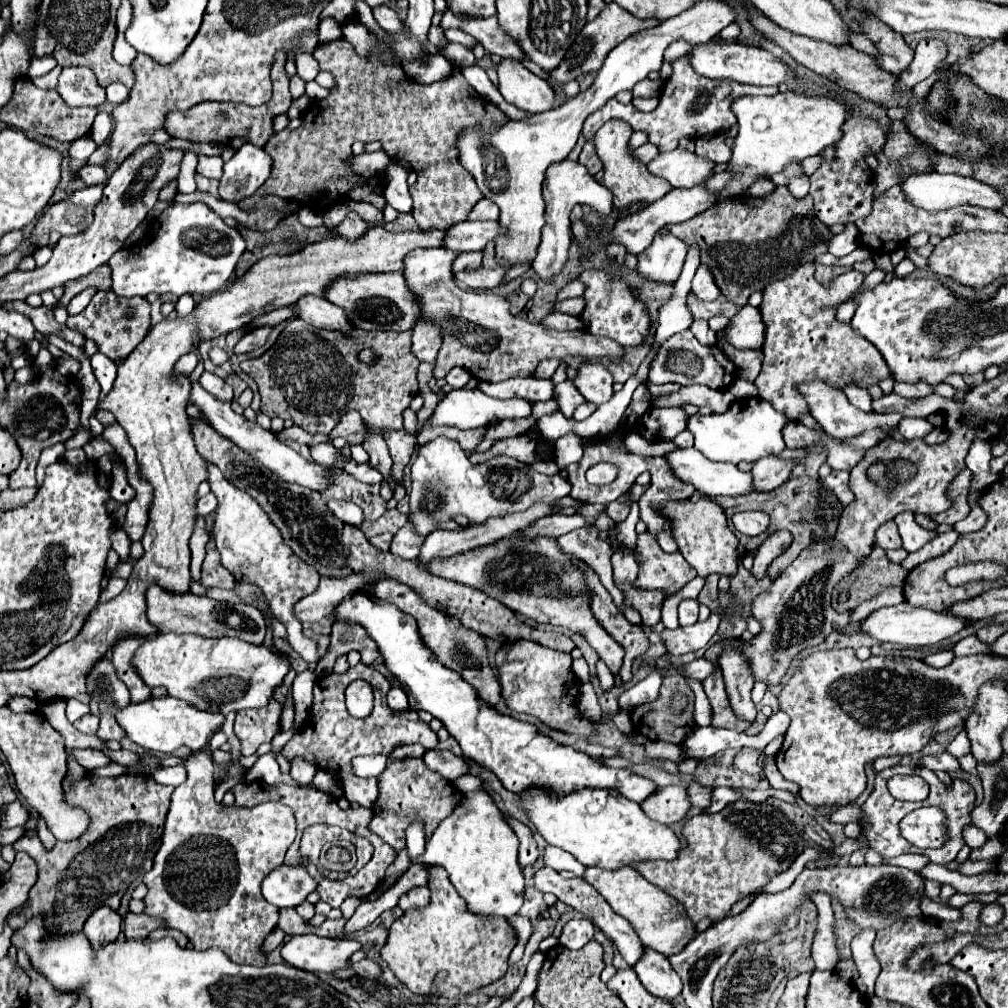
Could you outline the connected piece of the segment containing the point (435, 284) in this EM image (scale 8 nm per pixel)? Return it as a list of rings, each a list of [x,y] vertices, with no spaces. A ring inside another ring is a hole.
[[[418,248],[418,250],[410,252],[404,260],[406,282],[410,284],[410,290],[420,298],[422,314],[442,326],[444,344],[434,362],[434,378],[444,378],[450,372],[450,368],[460,366],[460,368],[468,370],[476,380],[502,382],[502,380],[516,378],[516,376],[522,376],[522,378],[532,376],[538,362],[546,360],[546,358],[558,358],[558,360],[564,356],[582,356],[582,358],[590,358],[590,360],[602,360],[602,358],[622,360],[624,358],[622,346],[616,344],[614,340],[608,340],[604,336],[594,336],[588,332],[558,332],[558,330],[546,328],[542,324],[532,324],[528,320],[512,316],[510,302],[504,296],[470,294],[466,290],[460,290],[453,280],[452,272],[452,263],[458,254],[460,252],[450,252],[448,248]]]

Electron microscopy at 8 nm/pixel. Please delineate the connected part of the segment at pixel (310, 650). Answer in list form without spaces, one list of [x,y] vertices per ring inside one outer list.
[[[214,464],[208,466],[208,474],[210,488],[218,498],[212,534],[216,540],[216,548],[222,554],[222,566],[230,570],[238,582],[254,584],[264,592],[264,596],[270,602],[272,614],[278,618],[280,624],[284,624],[288,632],[288,642],[294,648],[294,652],[298,652],[308,663],[316,664],[319,661],[316,644],[302,634],[302,624],[294,616],[294,604],[318,588],[320,574],[306,562],[302,562],[298,556],[294,556],[288,544],[282,544],[278,528],[270,522],[266,512],[262,512],[262,508],[258,506],[258,502],[252,500],[250,494],[242,492],[232,482],[228,482]]]

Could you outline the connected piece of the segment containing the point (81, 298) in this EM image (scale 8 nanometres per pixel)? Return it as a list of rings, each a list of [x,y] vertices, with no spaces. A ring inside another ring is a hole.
[[[82,290],[80,294],[76,294],[67,306],[69,315],[73,316],[82,312],[94,294],[96,294],[96,290]]]

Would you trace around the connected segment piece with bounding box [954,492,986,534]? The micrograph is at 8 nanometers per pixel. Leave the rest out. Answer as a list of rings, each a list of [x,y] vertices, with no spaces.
[[[976,492],[976,494],[968,496],[968,502],[970,502],[972,512],[968,514],[968,518],[964,518],[964,520],[960,520],[960,522],[956,522],[956,524],[954,524],[954,530],[956,530],[958,534],[978,532],[978,530],[986,524],[986,514],[984,514],[984,512],[982,512],[982,508],[978,506],[978,496],[980,496],[980,492]]]

